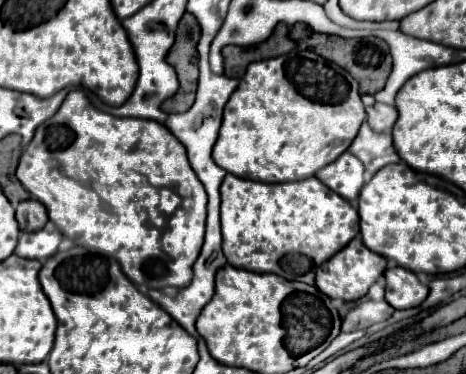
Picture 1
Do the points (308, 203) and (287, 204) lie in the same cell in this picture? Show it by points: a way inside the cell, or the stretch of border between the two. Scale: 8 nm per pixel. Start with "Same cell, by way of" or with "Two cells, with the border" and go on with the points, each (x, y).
Same cell, by way of (297, 208)

